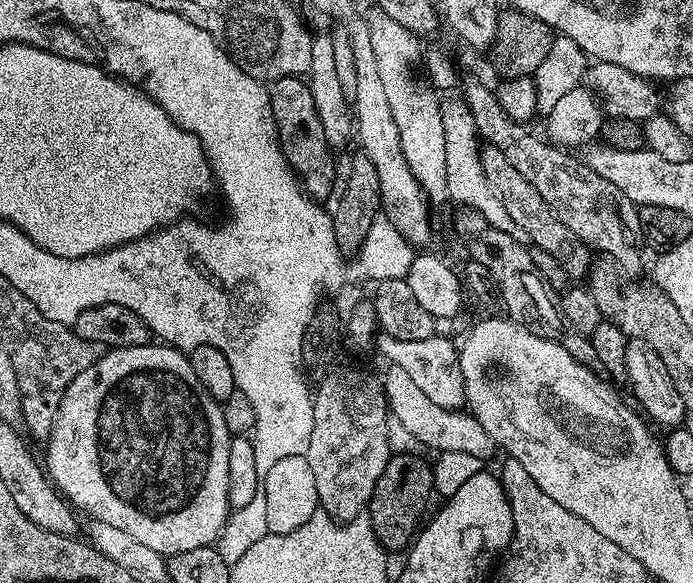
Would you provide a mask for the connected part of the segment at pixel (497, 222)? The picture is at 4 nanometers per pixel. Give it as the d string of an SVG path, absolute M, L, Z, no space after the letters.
M456 98L441 103L442 126L445 131L446 174L444 175L444 190L457 203L456 205L478 210L490 226L510 234L515 241L525 243L527 236L524 230L515 225L513 218L507 213L498 194L487 181L483 171L480 154L480 137L475 128L474 118L463 99Z

